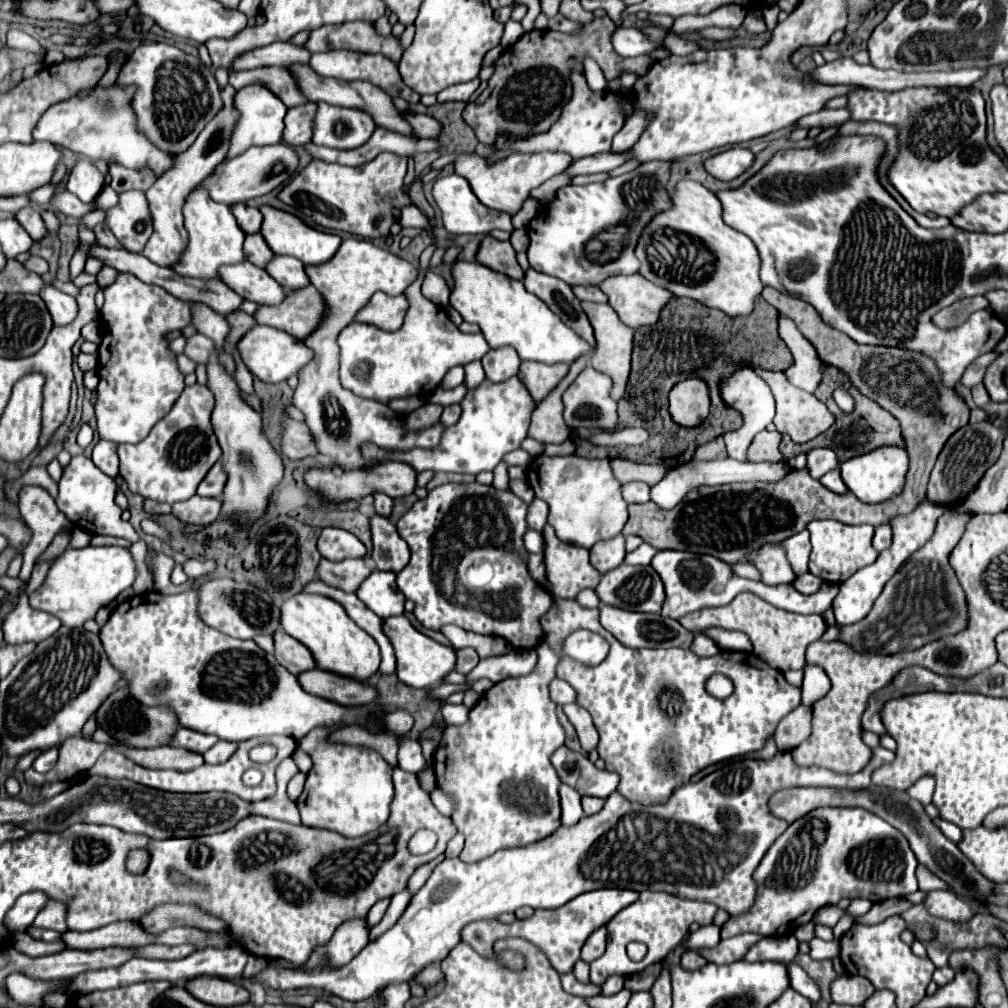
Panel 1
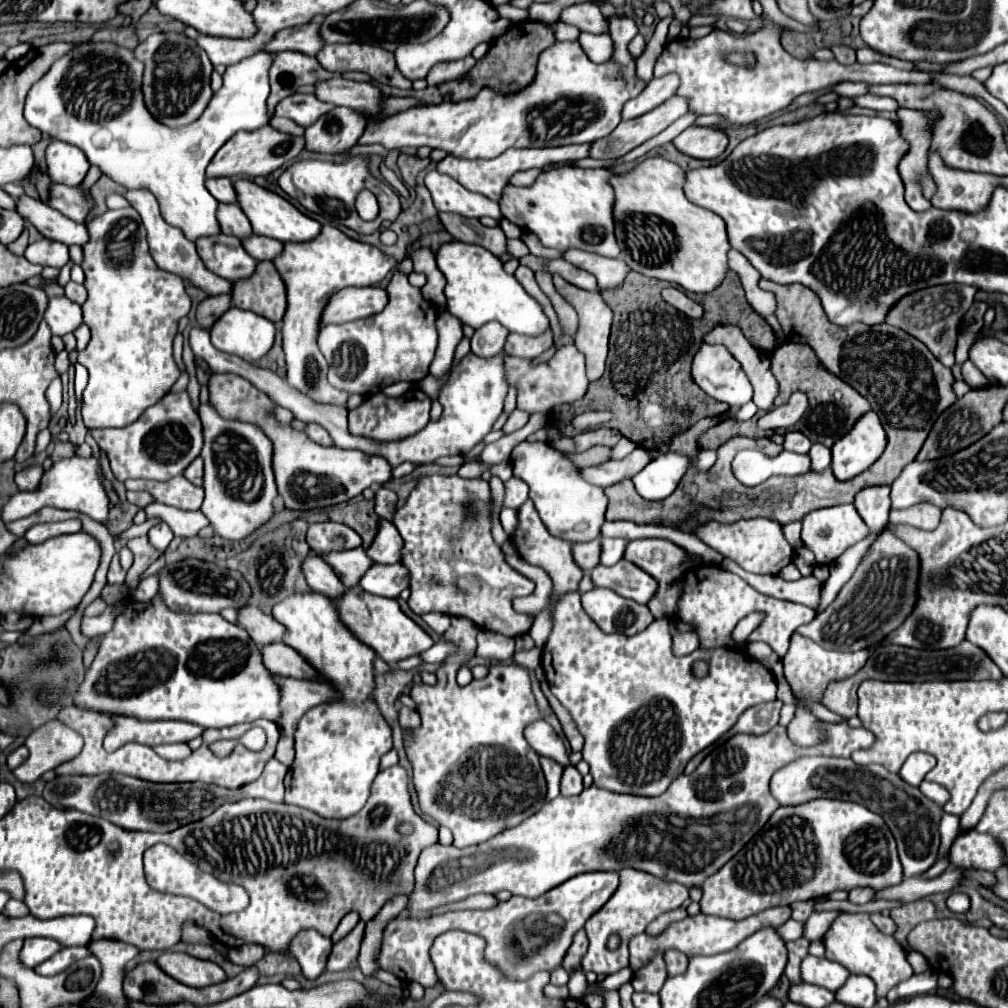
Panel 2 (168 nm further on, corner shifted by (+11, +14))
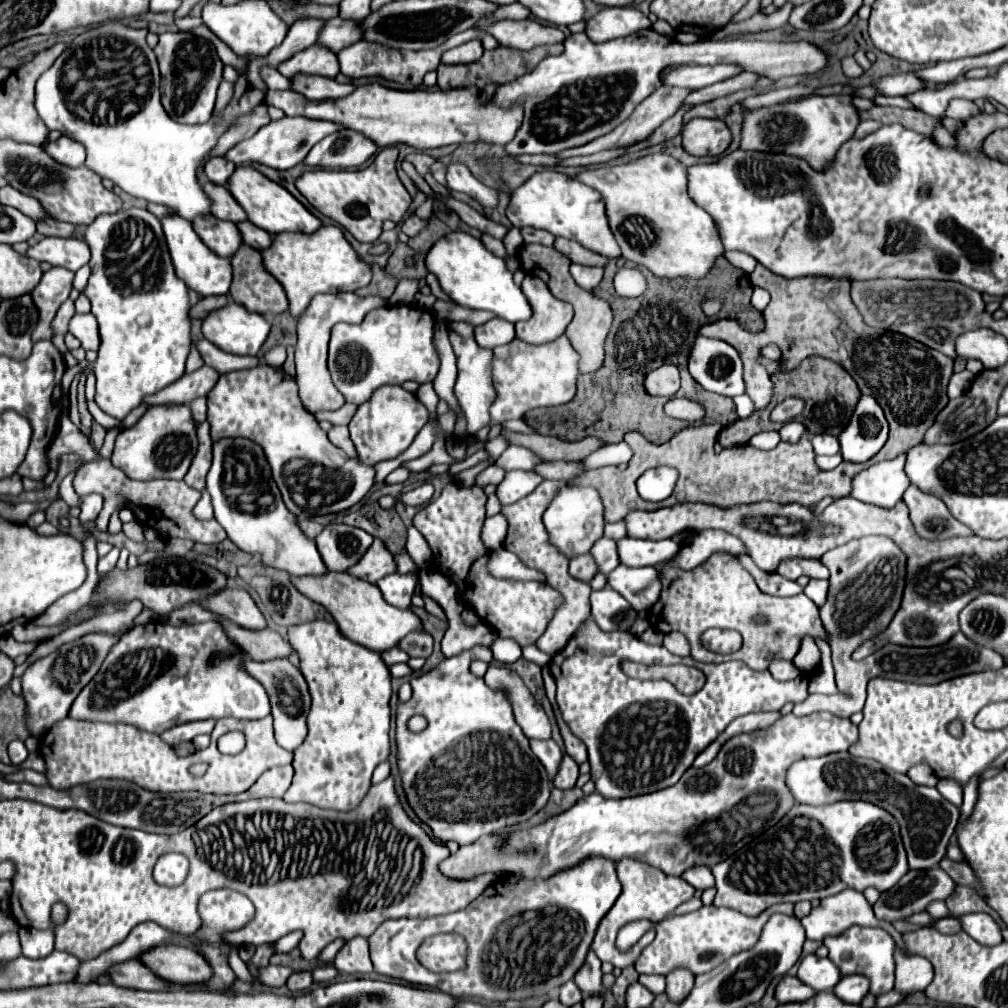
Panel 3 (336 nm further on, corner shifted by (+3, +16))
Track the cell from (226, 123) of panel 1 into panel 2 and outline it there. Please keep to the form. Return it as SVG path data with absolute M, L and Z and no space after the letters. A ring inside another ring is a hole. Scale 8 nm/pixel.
M128 190L124 192L124 196L132 202L132 206L138 210L138 214L142 216L142 222L146 226L146 232L148 232L148 244L150 244L150 254L154 258L154 262L166 270L166 272L172 272L172 274L178 274L184 282L204 290L206 294L210 296L216 296L216 294L228 294L232 290L232 282L224 280L224 278L218 278L214 272L206 270L202 258L198 258L198 252L196 252L196 244L190 242L182 230L170 226L166 220L162 220L162 214L160 214L160 208L158 208L158 202L156 198L148 192L148 190Z

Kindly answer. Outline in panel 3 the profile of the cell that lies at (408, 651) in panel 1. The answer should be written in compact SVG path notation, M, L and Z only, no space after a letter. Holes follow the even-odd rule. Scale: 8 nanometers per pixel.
M328 572L326 576L300 576L294 578L294 584L298 584L298 590L306 592L306 596L312 596L314 602L320 602L326 606L336 620L340 632L348 636L352 642L362 644L376 652L386 652L390 648L396 648L404 636L410 632L424 632L422 620L412 610L400 610L392 604L388 604L380 592L378 586L360 580L356 576L350 576L346 572Z

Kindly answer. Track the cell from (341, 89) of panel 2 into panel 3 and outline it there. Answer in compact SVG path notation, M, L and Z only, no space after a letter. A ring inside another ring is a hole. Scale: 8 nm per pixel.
M298 76L298 80L292 80L292 90L304 94L308 100L338 100L350 96L354 86L322 76Z

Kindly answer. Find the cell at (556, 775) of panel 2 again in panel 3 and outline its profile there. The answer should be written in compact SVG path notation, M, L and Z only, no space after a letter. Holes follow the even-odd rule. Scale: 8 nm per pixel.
M530 740L530 746L534 748L534 754L538 756L538 760L544 764L546 772L550 778L554 778L560 770L560 762L562 762L562 750L554 740Z

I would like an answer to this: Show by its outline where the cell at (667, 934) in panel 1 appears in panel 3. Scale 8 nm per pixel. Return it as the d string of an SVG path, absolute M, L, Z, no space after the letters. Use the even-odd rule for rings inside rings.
M620 860L616 864L616 870L618 870L618 878L622 882L622 894L618 896L616 904L610 908L610 912L600 920L598 924L598 930L596 930L596 936L594 936L594 942L592 942L592 950L596 952L596 956L602 960L602 962L610 962L612 966L616 968L626 968L626 966L632 966L642 948L648 946L652 940L654 940L654 930L648 930L626 954L620 954L614 946L614 940L616 940L616 932L618 928L622 928L626 922L632 922L632 920L650 920L650 922L658 922L658 920L664 920L670 916L670 912L680 906L682 902L688 902L692 896L694 896L694 888L684 880L684 878L676 878L676 876L668 876L664 874L662 870L656 870L654 866L650 864L642 864L642 862L636 862L636 860Z

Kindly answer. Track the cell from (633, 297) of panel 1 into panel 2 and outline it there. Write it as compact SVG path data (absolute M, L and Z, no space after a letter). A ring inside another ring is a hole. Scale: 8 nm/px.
M576 248L568 250L564 254L564 258L570 264L594 274L596 280L598 280L598 288L600 290L616 288L626 278L626 274L630 272L630 268L624 264L622 258L604 258L604 256L590 254L590 252L576 250Z

